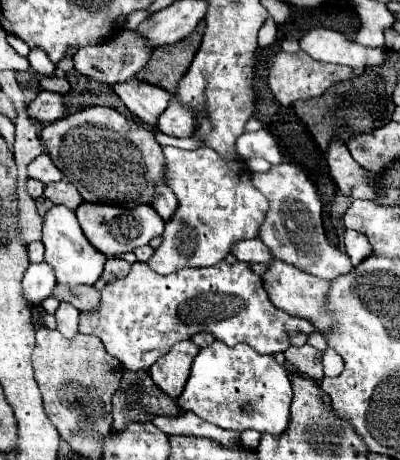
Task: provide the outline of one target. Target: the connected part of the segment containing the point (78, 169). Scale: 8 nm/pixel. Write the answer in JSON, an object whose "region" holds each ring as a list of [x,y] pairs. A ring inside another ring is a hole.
{"region":[[[90,106],[86,110],[80,110],[72,116],[48,124],[40,136],[58,170],[64,174],[68,182],[76,186],[76,190],[82,194],[86,202],[120,208],[136,208],[140,204],[150,206],[152,200],[156,198],[156,184],[166,182],[166,160],[160,144],[154,140],[154,134],[146,130],[142,124],[126,120],[114,108]]]}

